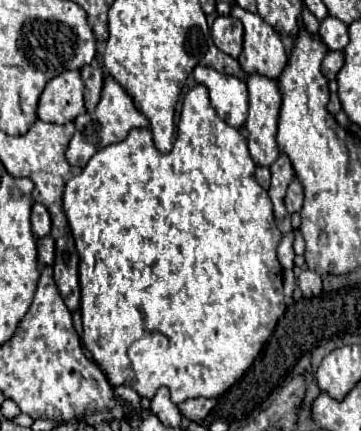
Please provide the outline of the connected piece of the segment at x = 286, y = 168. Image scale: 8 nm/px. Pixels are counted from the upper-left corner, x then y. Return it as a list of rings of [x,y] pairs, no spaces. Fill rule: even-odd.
[[[282,153],[276,159],[276,163],[270,167],[270,171],[272,171],[272,181],[270,181],[268,195],[270,195],[272,205],[274,205],[274,217],[284,219],[288,215],[286,207],[284,207],[284,195],[286,195],[290,179],[294,177],[294,169],[290,165],[290,159]]]

